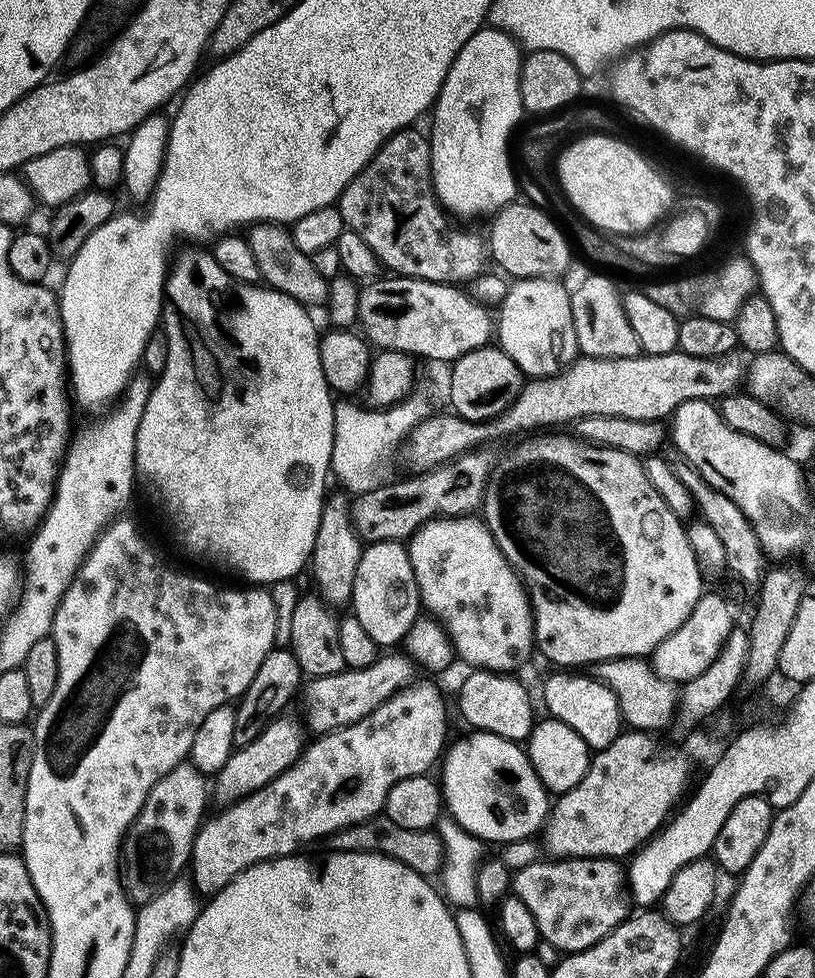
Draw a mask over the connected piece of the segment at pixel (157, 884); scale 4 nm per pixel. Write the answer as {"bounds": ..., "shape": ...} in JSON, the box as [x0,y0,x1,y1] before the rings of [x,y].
{"bounds":[122,762,210,905],"shape":[[[190,762],[174,766],[148,792],[142,810],[122,841],[122,883],[133,905],[150,902],[189,867],[192,844],[209,811],[208,796],[210,800],[209,777]]]}

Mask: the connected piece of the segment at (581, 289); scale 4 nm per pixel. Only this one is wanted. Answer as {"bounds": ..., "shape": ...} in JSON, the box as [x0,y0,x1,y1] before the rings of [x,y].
{"bounds":[571,276,641,358],"shape":[[[588,276],[575,289],[571,289],[572,313],[574,314],[574,330],[576,331],[576,347],[585,356],[594,358],[634,358],[641,355],[638,334],[630,326],[630,318],[626,318],[626,310],[619,292],[604,276]]]}

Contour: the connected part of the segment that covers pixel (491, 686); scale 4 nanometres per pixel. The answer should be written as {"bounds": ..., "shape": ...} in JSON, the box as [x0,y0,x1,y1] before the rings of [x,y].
{"bounds":[456,668,538,742],"shape":[[[478,668],[467,673],[469,676],[460,684],[460,697],[456,704],[460,707],[460,716],[469,725],[469,729],[478,732],[498,734],[517,742],[527,741],[528,735],[538,719],[538,713],[532,709],[532,696],[528,688],[519,680],[519,675],[507,672],[488,672]]]}

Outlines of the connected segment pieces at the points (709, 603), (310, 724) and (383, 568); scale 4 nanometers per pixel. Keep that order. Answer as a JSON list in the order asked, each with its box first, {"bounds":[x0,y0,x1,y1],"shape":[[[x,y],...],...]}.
[{"bounds":[650,590,733,682],"shape":[[[711,590],[705,591],[694,610],[690,610],[690,618],[686,618],[686,622],[682,622],[674,634],[667,636],[653,650],[650,657],[652,669],[663,680],[687,682],[698,678],[698,674],[702,674],[716,661],[733,627],[732,612],[728,609],[727,602],[722,597],[715,596]]]},{"bounds":[302,650,418,734],"shape":[[[392,650],[387,654],[376,657],[370,666],[365,668],[345,667],[344,671],[329,676],[315,677],[311,682],[305,683],[302,688],[304,696],[303,719],[309,733],[323,734],[332,732],[335,728],[345,728],[359,720],[366,720],[371,712],[378,710],[382,702],[407,688],[417,679],[418,665],[403,651]]]},{"bounds":[350,540,422,646],"shape":[[[387,540],[368,544],[361,551],[358,574],[354,574],[350,608],[376,644],[396,646],[403,641],[416,617],[421,615],[422,605],[408,549],[401,541]]]}]

